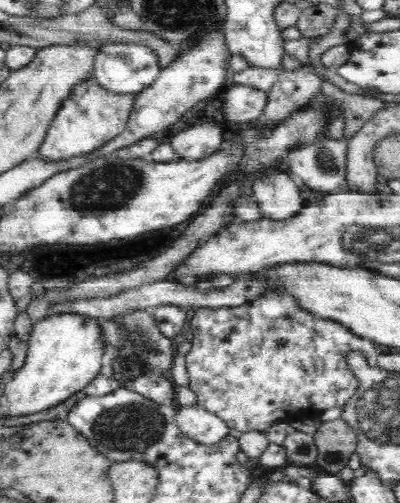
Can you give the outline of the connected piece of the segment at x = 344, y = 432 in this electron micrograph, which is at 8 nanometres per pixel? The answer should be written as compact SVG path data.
M342 417L322 422L313 439L318 448L318 467L328 474L340 475L350 455L358 451L358 433Z

